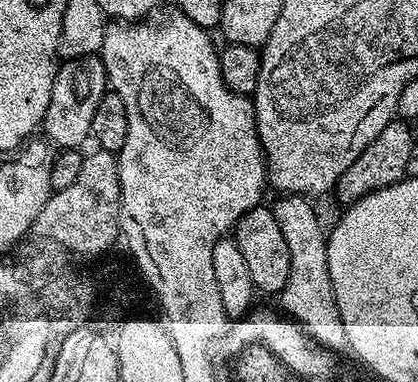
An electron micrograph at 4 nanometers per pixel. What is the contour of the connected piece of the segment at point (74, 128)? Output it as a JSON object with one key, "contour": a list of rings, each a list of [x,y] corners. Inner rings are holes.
{"contour":[[[79,57],[70,58],[62,62],[59,71],[54,79],[53,92],[50,96],[49,107],[46,108],[46,114],[43,116],[42,132],[51,144],[59,149],[80,148],[82,142],[90,138],[94,112],[97,111],[97,104],[101,101],[107,92],[107,72],[104,69],[102,58]]]}

